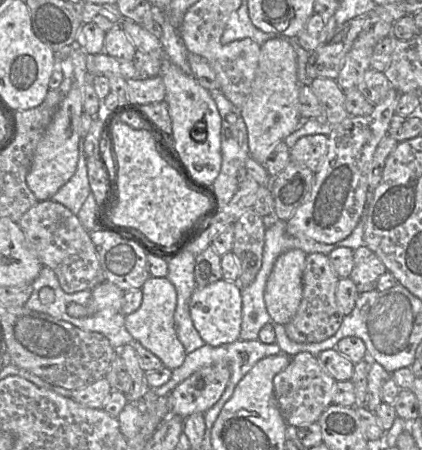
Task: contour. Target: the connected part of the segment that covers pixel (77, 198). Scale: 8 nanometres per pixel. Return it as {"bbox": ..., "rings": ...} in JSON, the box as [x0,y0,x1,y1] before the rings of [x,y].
{"bbox":[50,139,91,214],"rings":[[[83,139],[81,141],[81,156],[77,170],[50,200],[61,203],[74,214],[77,214],[88,196],[91,194],[88,180],[87,164],[83,153]]]}

